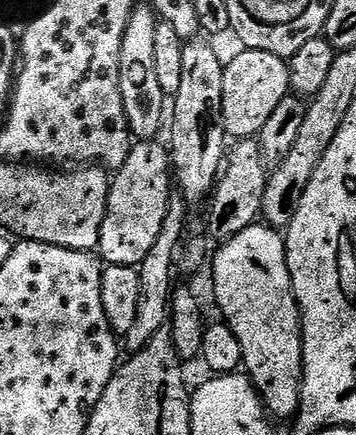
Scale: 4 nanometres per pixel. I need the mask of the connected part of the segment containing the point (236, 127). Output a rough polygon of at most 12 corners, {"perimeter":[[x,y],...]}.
{"perimeter":[[254,48],[225,66],[223,122],[260,137],[290,95],[289,66]]}

